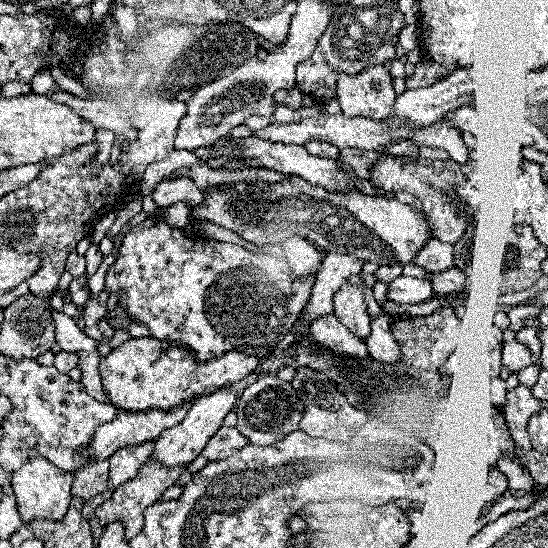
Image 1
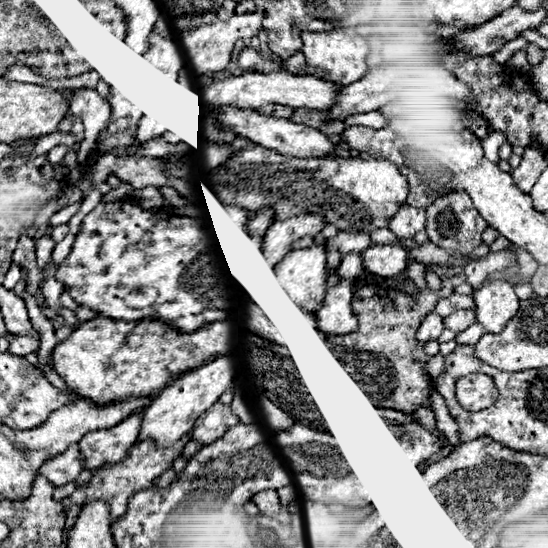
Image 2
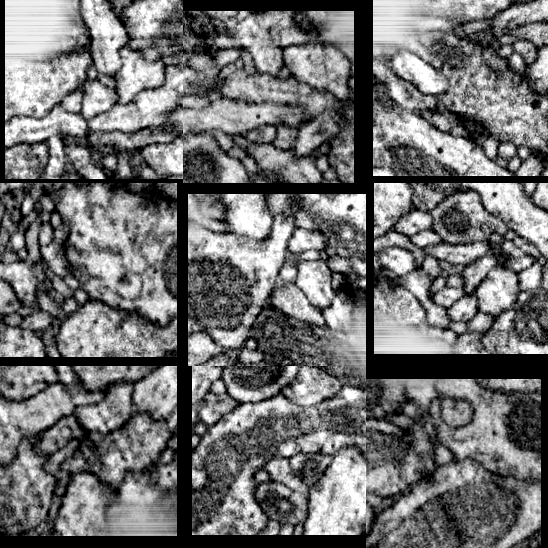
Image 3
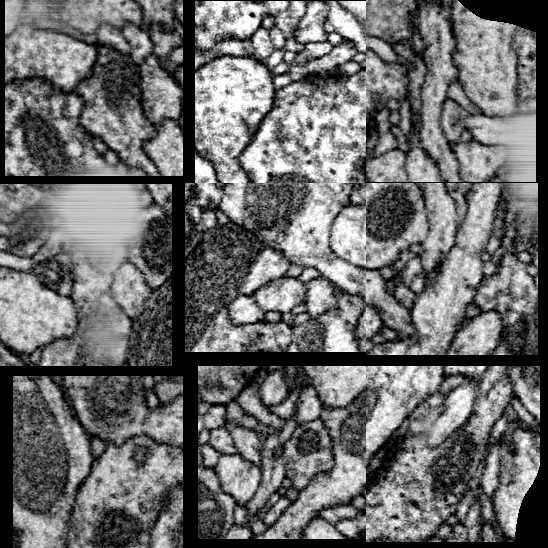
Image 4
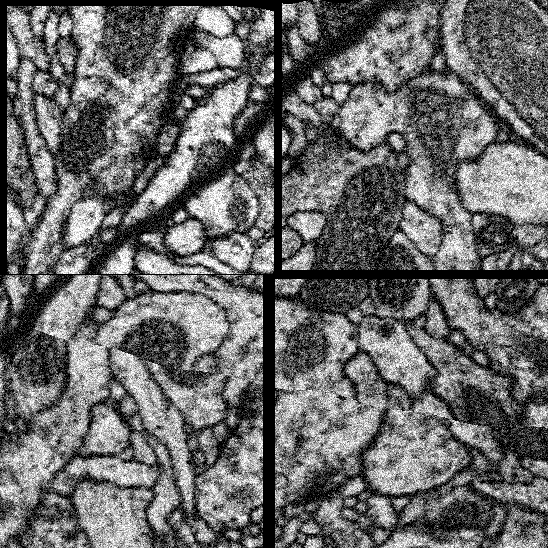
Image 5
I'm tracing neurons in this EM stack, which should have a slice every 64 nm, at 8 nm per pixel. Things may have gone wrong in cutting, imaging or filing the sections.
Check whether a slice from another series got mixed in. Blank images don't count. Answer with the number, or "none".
none

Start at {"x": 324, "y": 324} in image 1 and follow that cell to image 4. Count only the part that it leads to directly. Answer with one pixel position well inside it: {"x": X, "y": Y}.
{"x": 271, "y": 264}

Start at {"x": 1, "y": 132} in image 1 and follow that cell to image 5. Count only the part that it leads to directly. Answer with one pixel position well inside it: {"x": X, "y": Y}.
{"x": 116, "y": 520}

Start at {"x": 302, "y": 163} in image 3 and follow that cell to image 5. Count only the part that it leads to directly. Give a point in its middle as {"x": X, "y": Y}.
{"x": 182, "y": 238}

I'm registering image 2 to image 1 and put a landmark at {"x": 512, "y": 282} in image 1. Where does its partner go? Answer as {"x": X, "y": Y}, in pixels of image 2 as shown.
{"x": 452, "y": 249}

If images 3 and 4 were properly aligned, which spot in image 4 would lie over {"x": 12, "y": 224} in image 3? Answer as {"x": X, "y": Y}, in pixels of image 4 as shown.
{"x": 359, "y": 25}

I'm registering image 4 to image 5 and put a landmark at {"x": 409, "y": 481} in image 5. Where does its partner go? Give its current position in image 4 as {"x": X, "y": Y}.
{"x": 238, "y": 69}

